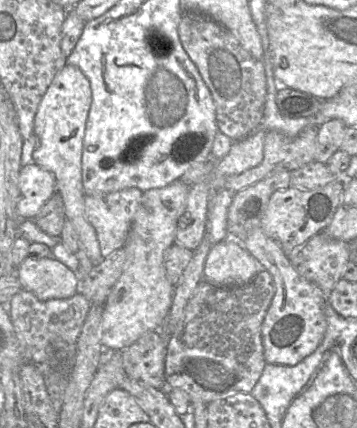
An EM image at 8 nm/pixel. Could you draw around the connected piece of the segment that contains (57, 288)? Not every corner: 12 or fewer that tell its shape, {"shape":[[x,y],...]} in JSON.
{"shape":[[27,257],[16,273],[39,300],[70,298],[80,281],[54,258]]}

